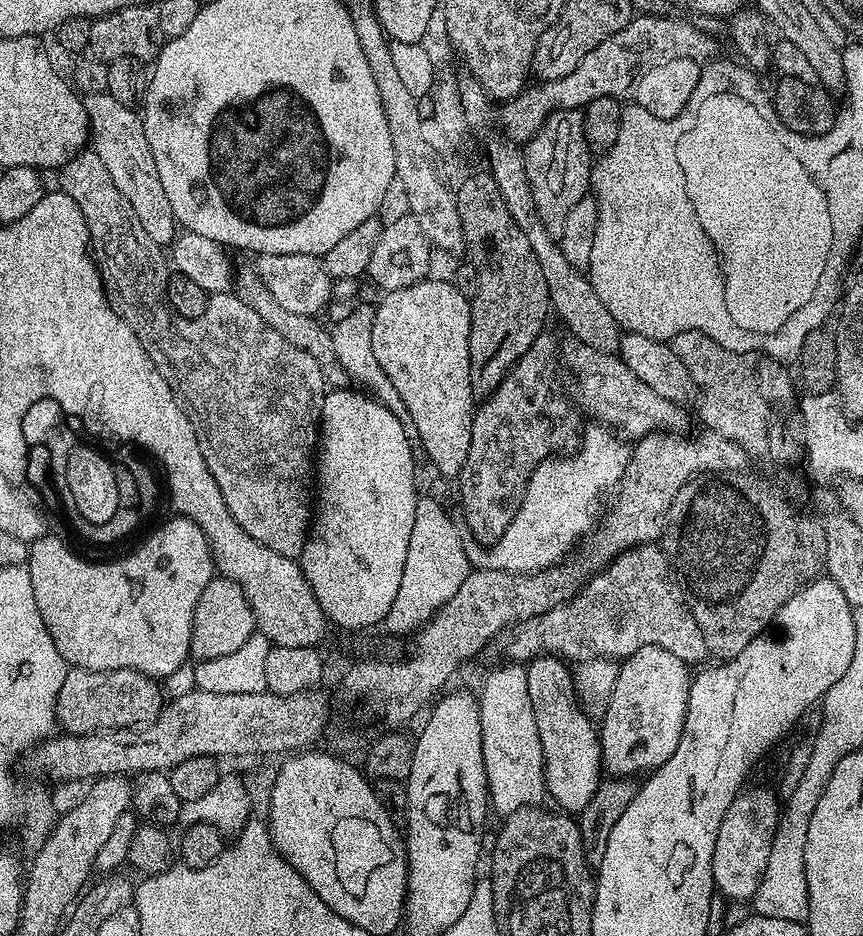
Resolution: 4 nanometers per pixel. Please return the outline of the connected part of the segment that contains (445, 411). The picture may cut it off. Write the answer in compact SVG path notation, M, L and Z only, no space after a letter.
M425 278L419 280L416 284L411 284L410 286L406 286L405 288L399 288L398 290L394 290L393 292L384 292L381 295L380 304L377 303L375 305L376 313L374 314L374 338L372 340L372 344L374 346L374 358L378 358L378 366L382 366L382 370L386 370L386 374L390 378L390 382L394 382L394 387L398 390L398 394L402 398L402 402L406 402L406 410L410 410L410 424L414 429L415 439L418 441L420 439L420 444L424 447L424 452L428 455L428 460L433 464L434 467L437 468L438 471L441 472L444 476L452 476L452 478L459 477L460 471L462 470L462 466L466 462L466 454L470 450L470 434L472 433L472 414L474 411L474 397L472 395L472 383L470 382L470 314L472 313L472 306L469 300L469 297L465 295L461 289L457 288L455 283L451 279L448 280L432 280L433 278Z

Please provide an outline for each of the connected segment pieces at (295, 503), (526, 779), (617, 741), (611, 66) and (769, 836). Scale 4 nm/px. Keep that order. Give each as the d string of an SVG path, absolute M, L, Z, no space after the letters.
M91 150L79 152L74 158L70 158L58 170L60 176L59 191L70 194L74 202L78 202L78 210L82 210L82 218L86 218L88 227L88 242L90 251L96 261L96 267L100 270L100 279L104 281L104 291L110 294L110 303L113 308L119 312L120 316L138 334L138 342L142 342L142 350L154 362L154 366L166 378L166 382L171 386L172 391L176 393L183 409L187 412L194 430L198 434L198 446L202 446L202 458L206 458L206 466L210 474L214 474L214 482L218 484L218 490L222 492L222 502L226 502L226 510L234 514L234 522L254 538L254 542L262 542L270 550L278 550L278 554L299 557L301 550L304 548L304 541L310 531L310 525L314 519L314 461L318 456L318 429L320 426L320 415L326 395L324 388L324 372L320 369L320 364L307 351L307 347L292 344L278 330L268 326L246 302L242 302L236 297L235 291L214 292L209 295L206 310L198 314L198 318L191 320L185 316L178 315L168 302L168 278L170 275L170 260L166 255L165 249L142 230L142 222L138 222L138 217L134 214L134 209L122 194L118 194L118 186L114 186L110 174L106 171L106 166L102 158Z
M504 662L501 668L494 669L478 691L478 699L482 722L482 754L491 811L503 818L523 808L543 805L546 800L546 773L538 725L534 723L534 706L530 706L530 690L526 690L525 665Z
M642 646L642 650L634 650L634 654L624 657L618 667L614 690L602 709L604 717L598 720L600 762L603 771L609 777L632 778L637 775L635 772L651 773L662 767L670 758L670 754L674 754L678 746L678 738L682 738L689 683L689 665L674 654L670 654L670 650L662 650L662 646Z
M637 15L618 34L610 34L606 42L594 46L566 78L541 80L525 87L513 100L507 101L504 108L503 135L513 142L527 142L546 122L546 118L559 108L584 109L594 98L614 98L621 102L641 104L650 114L661 118L671 118L679 109L687 106L692 96L696 81L700 78L700 68L717 55L717 37L698 30L687 19L673 18L670 16L641 16Z
M750 788L741 791L734 802L730 802L730 810L726 810L722 826L718 826L718 842L714 842L712 859L712 883L715 891L719 895L721 892L728 900L744 902L751 901L758 890L782 811L781 801L776 801L776 796L770 789Z

